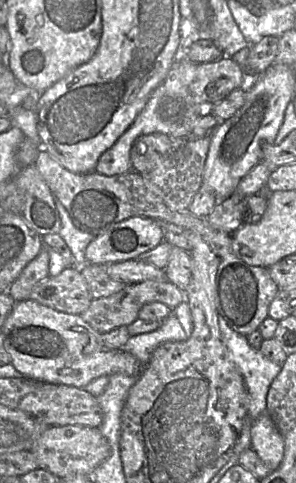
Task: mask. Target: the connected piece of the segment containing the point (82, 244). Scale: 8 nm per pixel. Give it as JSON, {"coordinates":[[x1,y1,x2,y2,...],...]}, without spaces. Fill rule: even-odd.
{"coordinates":[[54,196,61,218,60,237,65,241,73,255,73,265,67,267,81,267,87,263,85,251,90,242,95,238,92,234,81,231,72,222,64,205]]}

